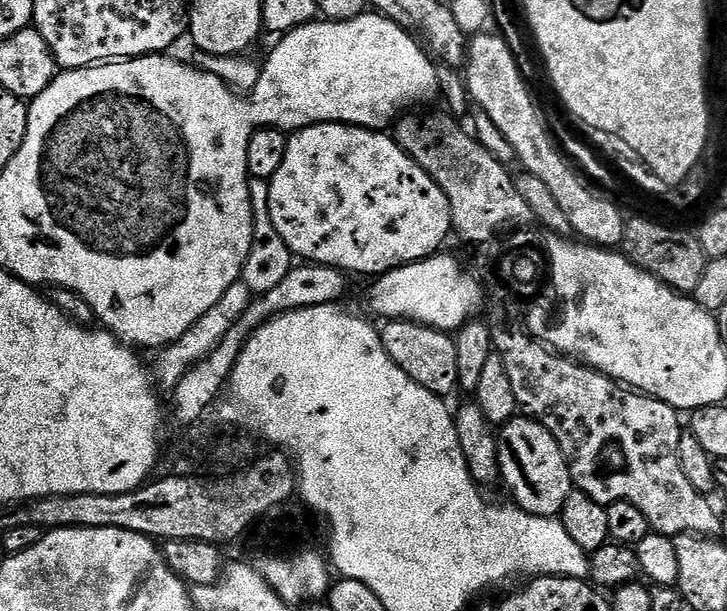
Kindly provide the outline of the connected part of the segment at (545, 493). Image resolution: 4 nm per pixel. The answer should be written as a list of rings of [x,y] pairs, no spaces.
[[[520,414],[499,425],[496,441],[502,484],[512,491],[515,507],[531,516],[559,517],[562,506],[566,506],[566,498],[570,498],[574,491],[574,485],[554,434],[550,434],[550,430],[543,428],[538,421]]]

